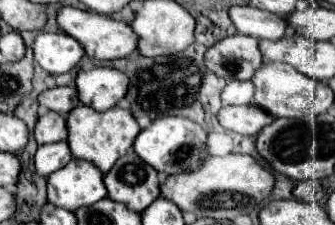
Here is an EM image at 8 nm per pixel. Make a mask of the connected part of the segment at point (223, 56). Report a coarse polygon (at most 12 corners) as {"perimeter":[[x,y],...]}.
{"perimeter":[[226,37],[206,53],[224,79],[250,79],[262,63],[258,39]]}

